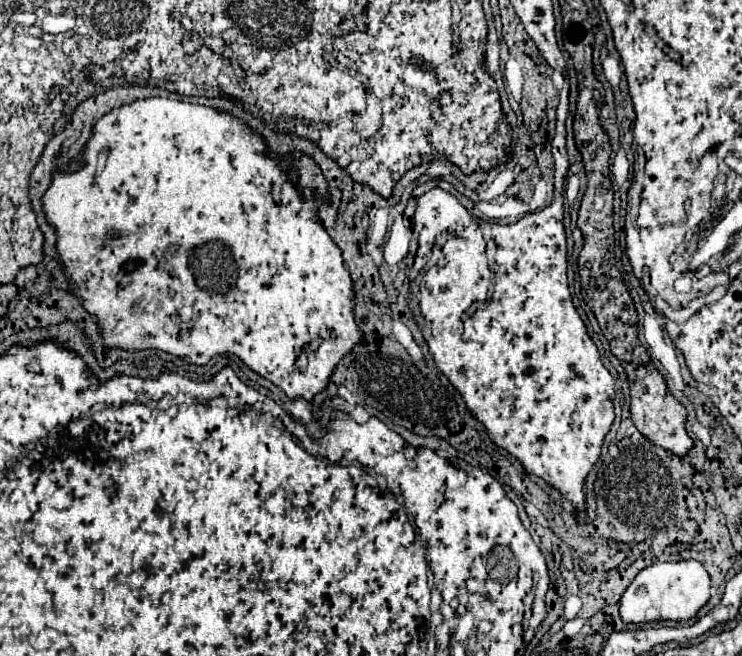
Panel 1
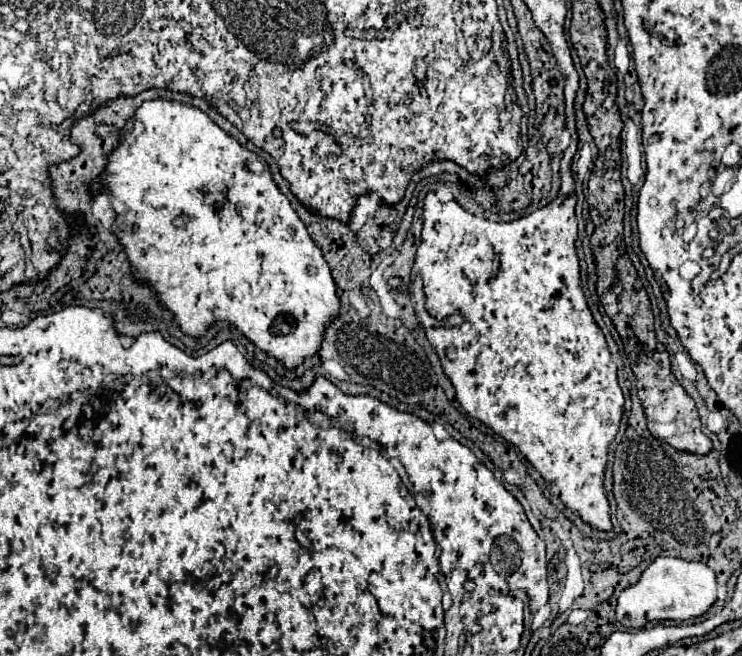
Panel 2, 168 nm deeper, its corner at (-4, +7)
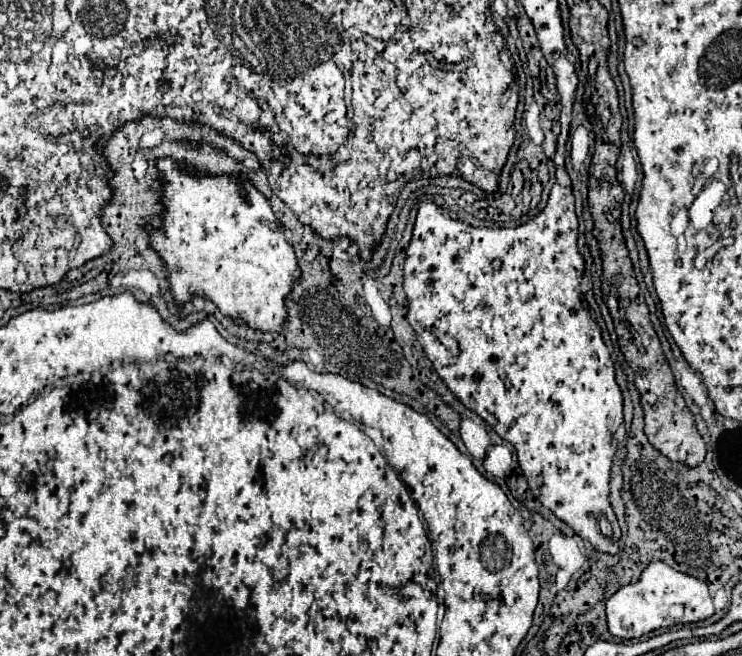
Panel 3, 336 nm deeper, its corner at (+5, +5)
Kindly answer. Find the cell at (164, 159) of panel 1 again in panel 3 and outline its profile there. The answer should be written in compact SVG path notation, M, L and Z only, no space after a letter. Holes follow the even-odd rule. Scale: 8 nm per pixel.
M167 157L155 159L155 167L161 177L161 227L151 227L151 223L147 223L145 229L149 233L149 247L157 251L169 271L169 291L175 303L183 307L195 297L205 297L237 325L247 325L263 333L283 333L283 323L289 321L285 299L301 281L301 269L293 245L283 237L283 225L275 219L269 199L247 179L245 173L235 177L187 173L183 161Z

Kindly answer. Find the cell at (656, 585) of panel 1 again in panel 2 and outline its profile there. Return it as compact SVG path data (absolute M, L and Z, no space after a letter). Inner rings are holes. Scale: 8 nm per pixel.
M658 557L642 573L640 581L624 589L618 597L616 619L624 627L642 629L656 621L686 621L704 615L716 601L716 575L698 561L684 561L676 557Z

